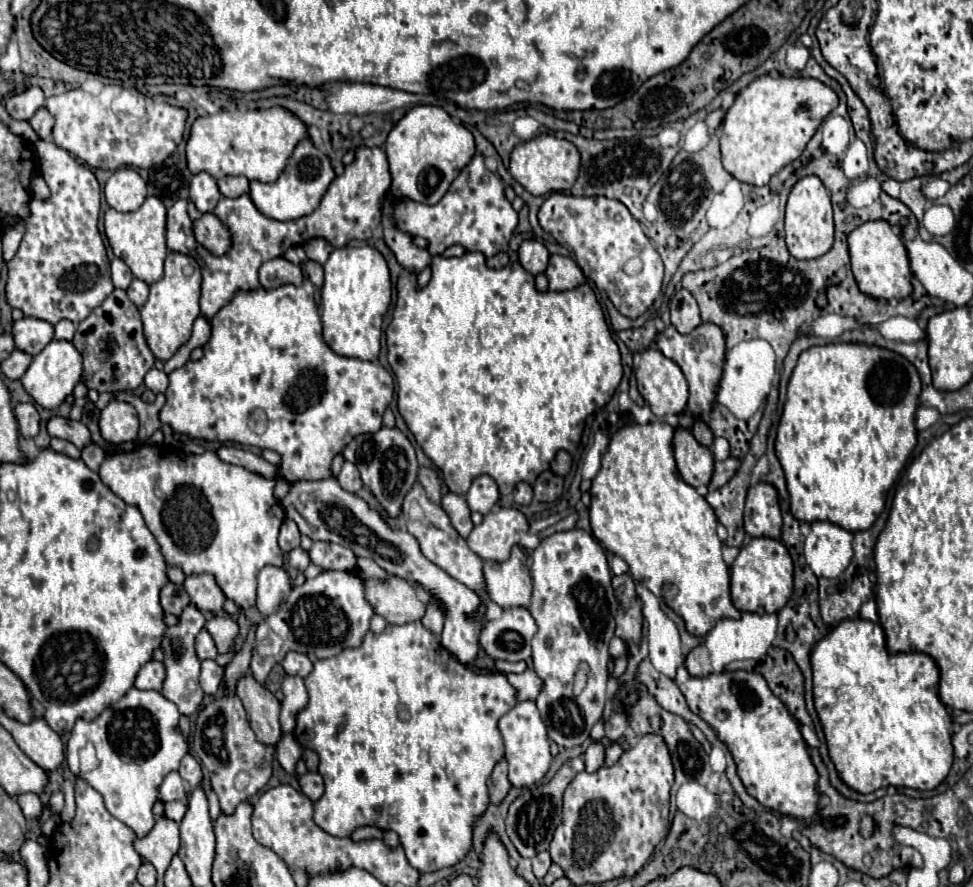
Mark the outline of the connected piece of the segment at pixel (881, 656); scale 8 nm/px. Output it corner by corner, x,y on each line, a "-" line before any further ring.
848,619
834,627
812,649
814,705
824,727
830,759
840,779
858,793
872,793
880,787
936,789
952,767
952,717
938,695
940,671
926,653
888,653
884,629
872,621

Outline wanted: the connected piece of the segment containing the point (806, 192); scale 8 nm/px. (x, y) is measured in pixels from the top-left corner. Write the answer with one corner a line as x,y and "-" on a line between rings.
816,175
802,177
788,195
786,205
786,245
792,257
796,259
816,259
832,249
834,243
834,219
832,203
826,187

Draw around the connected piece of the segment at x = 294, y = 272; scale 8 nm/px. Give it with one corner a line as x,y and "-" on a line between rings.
274,257
270,261
266,261
260,271
258,271
258,277
260,277
260,285
264,289
276,289
280,285
286,285
286,283
292,283
292,285
302,285
302,269
290,261
286,261
284,257

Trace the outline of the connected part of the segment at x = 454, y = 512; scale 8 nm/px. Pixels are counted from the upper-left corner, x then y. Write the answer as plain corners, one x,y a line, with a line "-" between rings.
446,493
442,497
442,509
448,513
450,521
452,521
452,527
462,535
462,537
468,537
468,533
472,531
472,521
470,521
470,509
468,509
468,503
462,495
456,495
456,493

